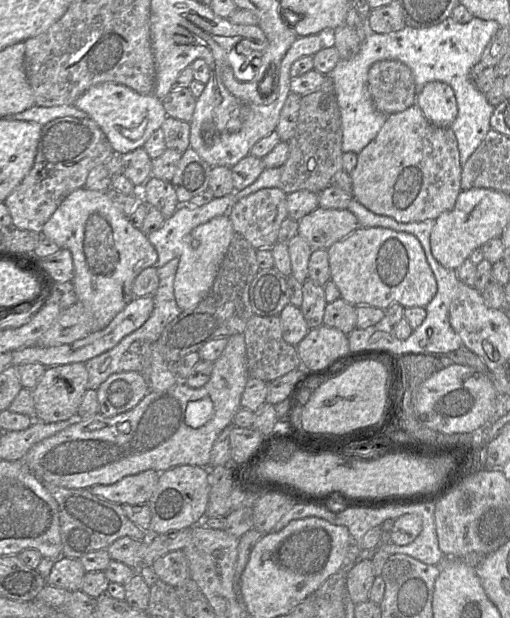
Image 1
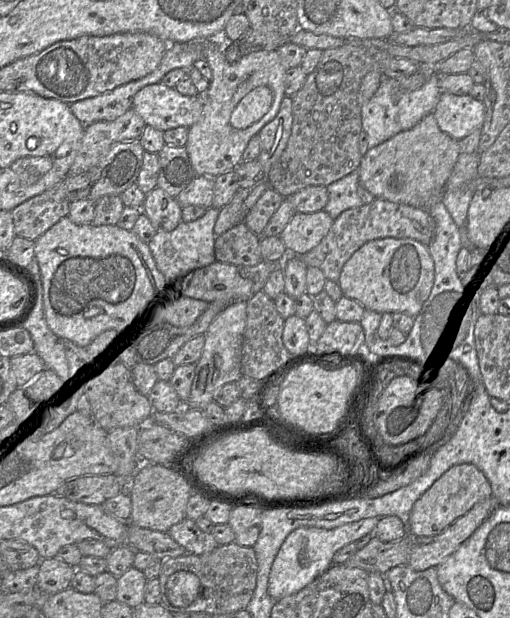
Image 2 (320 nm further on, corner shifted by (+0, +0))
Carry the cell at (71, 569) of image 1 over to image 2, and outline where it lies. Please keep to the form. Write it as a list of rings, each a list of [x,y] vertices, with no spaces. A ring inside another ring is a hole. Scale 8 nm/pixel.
[[[58,558],[42,559],[39,564],[37,587],[55,594],[70,587],[76,568]]]

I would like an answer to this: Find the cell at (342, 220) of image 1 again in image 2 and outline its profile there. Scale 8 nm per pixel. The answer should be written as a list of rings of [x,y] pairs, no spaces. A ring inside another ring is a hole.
[[[324,210],[295,213],[280,234],[288,256],[301,256],[316,247],[328,234],[333,219]]]

